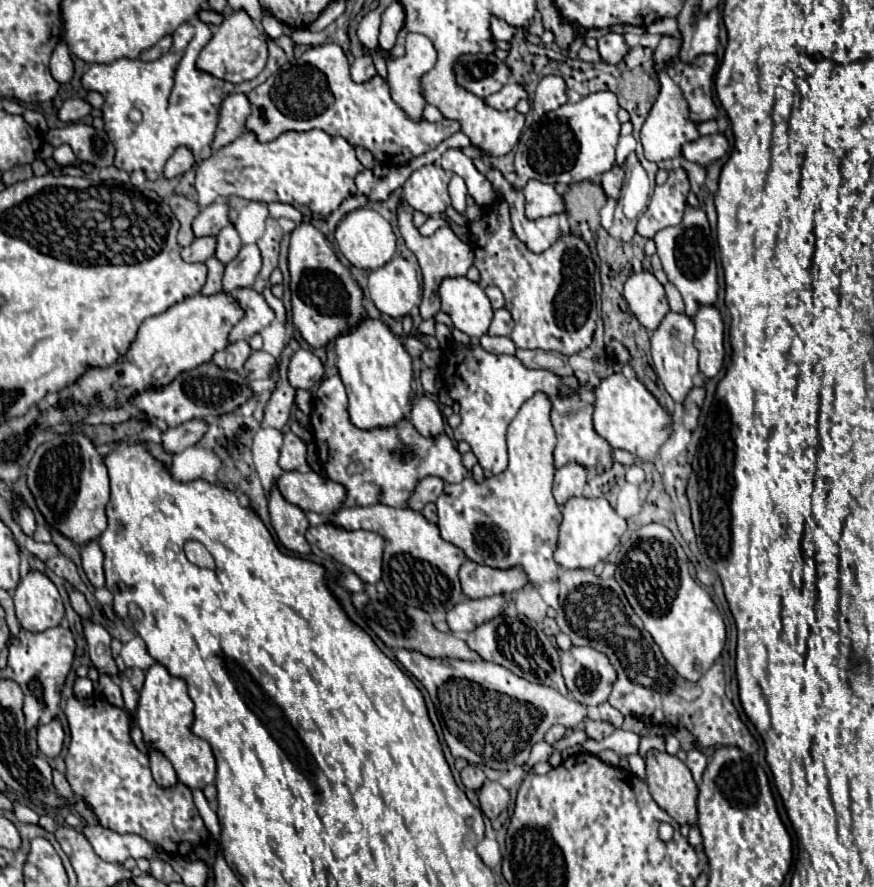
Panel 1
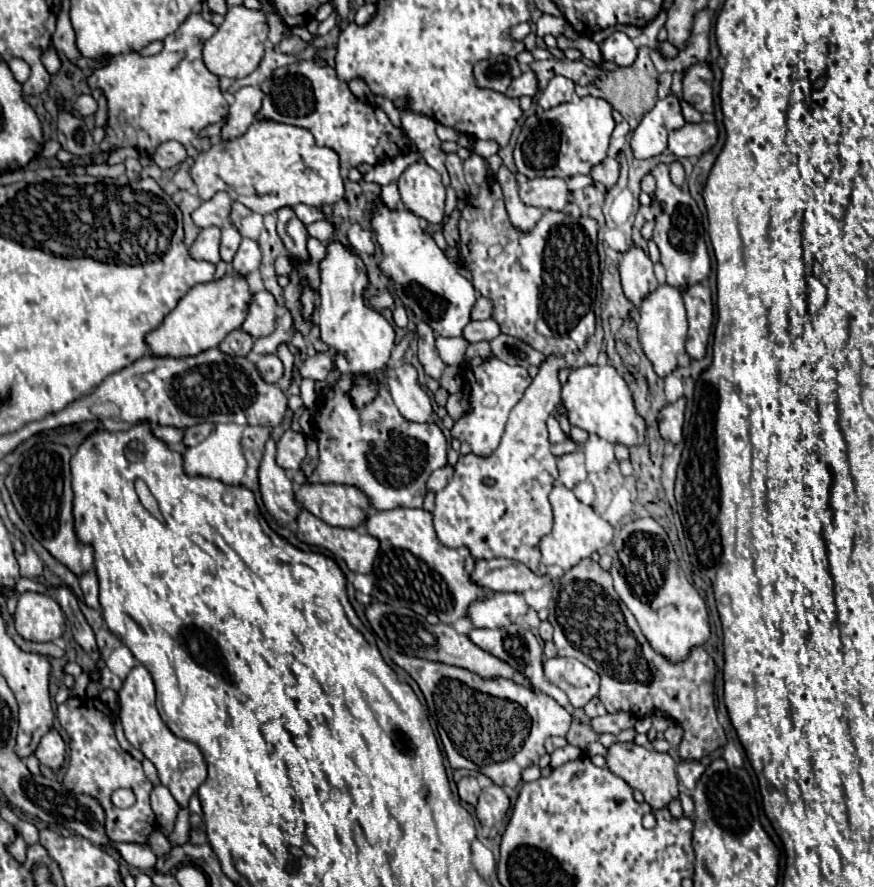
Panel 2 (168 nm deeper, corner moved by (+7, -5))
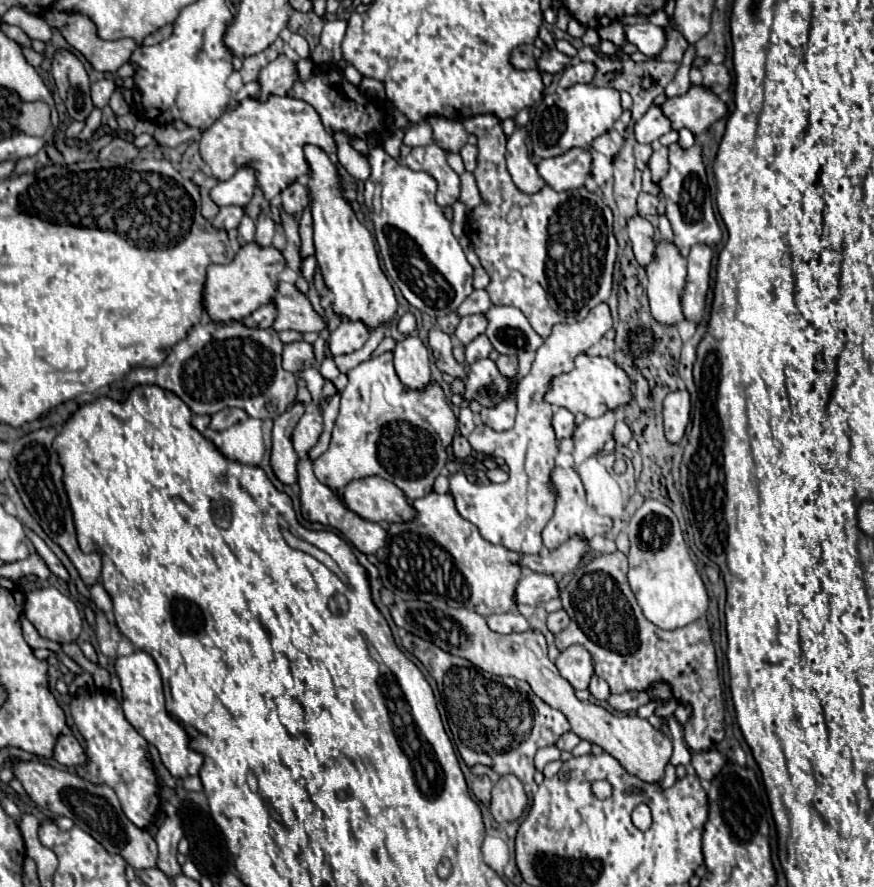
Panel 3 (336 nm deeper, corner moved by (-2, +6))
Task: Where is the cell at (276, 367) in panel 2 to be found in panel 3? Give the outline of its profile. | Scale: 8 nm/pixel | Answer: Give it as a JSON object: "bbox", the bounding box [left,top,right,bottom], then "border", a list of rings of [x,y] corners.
{"bbox":[283,341,313,371],"border":[[[305,341],[287,343],[283,347],[283,369],[285,371],[299,371],[305,367],[313,367],[313,347]]]}

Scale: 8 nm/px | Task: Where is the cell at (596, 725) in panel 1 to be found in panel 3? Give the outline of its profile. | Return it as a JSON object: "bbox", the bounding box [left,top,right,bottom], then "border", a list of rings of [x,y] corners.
{"bbox":[607,691,649,713],"border":[[[631,691],[631,693],[623,693],[623,695],[611,695],[607,701],[615,711],[631,713],[631,711],[637,711],[641,705],[645,705],[649,701],[649,695],[645,691],[641,691],[641,693]]]}

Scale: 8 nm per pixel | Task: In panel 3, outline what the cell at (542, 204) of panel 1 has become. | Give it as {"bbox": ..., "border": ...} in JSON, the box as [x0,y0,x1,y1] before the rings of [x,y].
{"bbox":[537,149,591,191],"border":[[[573,149],[565,155],[559,155],[557,159],[543,159],[537,165],[537,171],[539,177],[555,191],[571,191],[583,187],[585,177],[589,175],[589,167],[591,167],[589,153]]]}

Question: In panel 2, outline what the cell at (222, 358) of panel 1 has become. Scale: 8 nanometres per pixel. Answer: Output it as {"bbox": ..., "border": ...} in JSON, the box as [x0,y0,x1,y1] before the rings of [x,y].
{"bbox":[220,330,254,356],"border":[[[234,330],[220,342],[220,350],[230,356],[248,356],[252,346],[254,338],[250,334],[244,334],[244,330]]]}

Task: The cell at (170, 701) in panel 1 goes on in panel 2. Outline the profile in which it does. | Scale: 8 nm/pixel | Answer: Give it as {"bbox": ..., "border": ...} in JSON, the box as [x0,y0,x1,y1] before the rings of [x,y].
{"bbox":[118,664,206,848],"border":[[[136,664],[128,676],[122,682],[122,688],[118,690],[118,698],[120,698],[120,720],[122,720],[122,728],[124,728],[124,736],[126,740],[138,748],[158,770],[160,782],[170,790],[170,794],[176,798],[176,802],[180,804],[180,814],[174,826],[174,832],[168,836],[170,846],[176,848],[180,844],[186,844],[190,838],[190,824],[188,824],[188,800],[190,796],[198,790],[198,786],[206,780],[206,760],[200,752],[200,748],[188,740],[176,738],[168,726],[162,722],[156,704],[154,704],[154,682],[150,672],[142,666]]]}

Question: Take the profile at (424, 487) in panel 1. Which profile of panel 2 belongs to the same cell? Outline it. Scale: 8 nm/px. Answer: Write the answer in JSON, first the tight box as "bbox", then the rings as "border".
{"bbox":[428,464,452,492],"border":[[[446,464],[444,468],[440,468],[440,470],[434,470],[432,472],[432,476],[430,476],[430,480],[428,480],[428,490],[432,490],[432,492],[438,492],[438,490],[442,490],[448,482],[450,482],[450,478],[452,478],[452,466],[450,464]]]}

